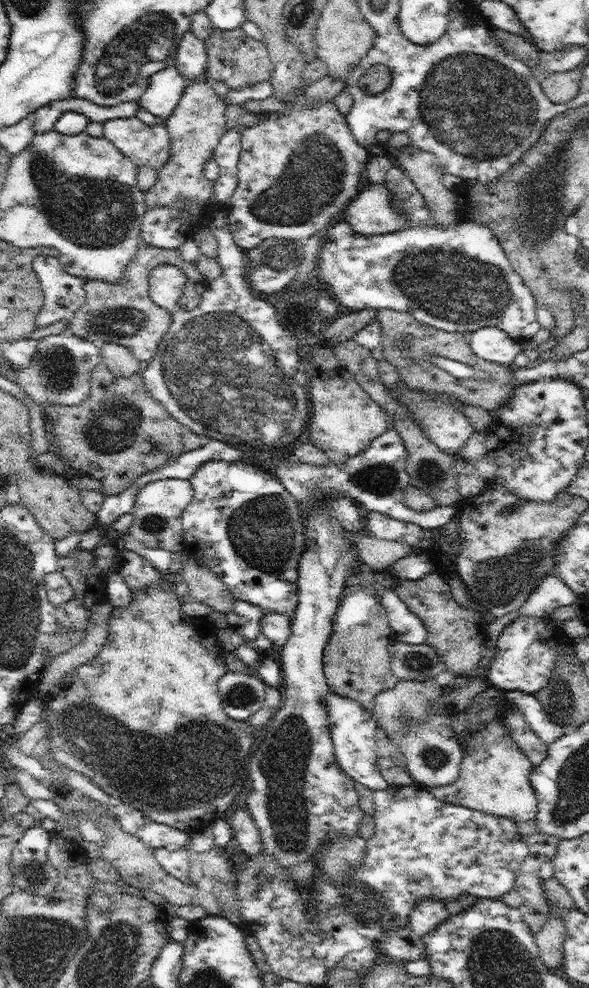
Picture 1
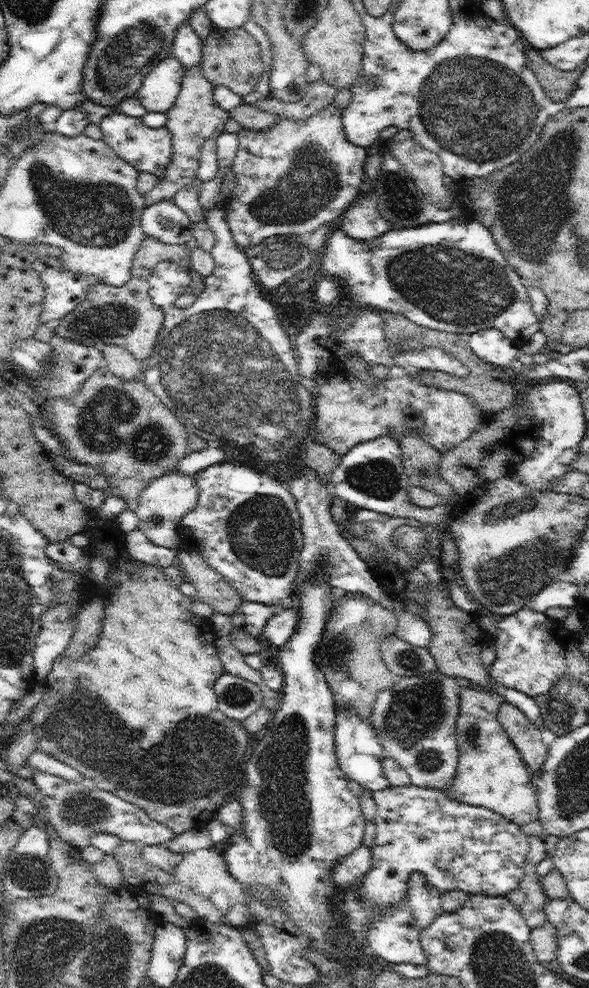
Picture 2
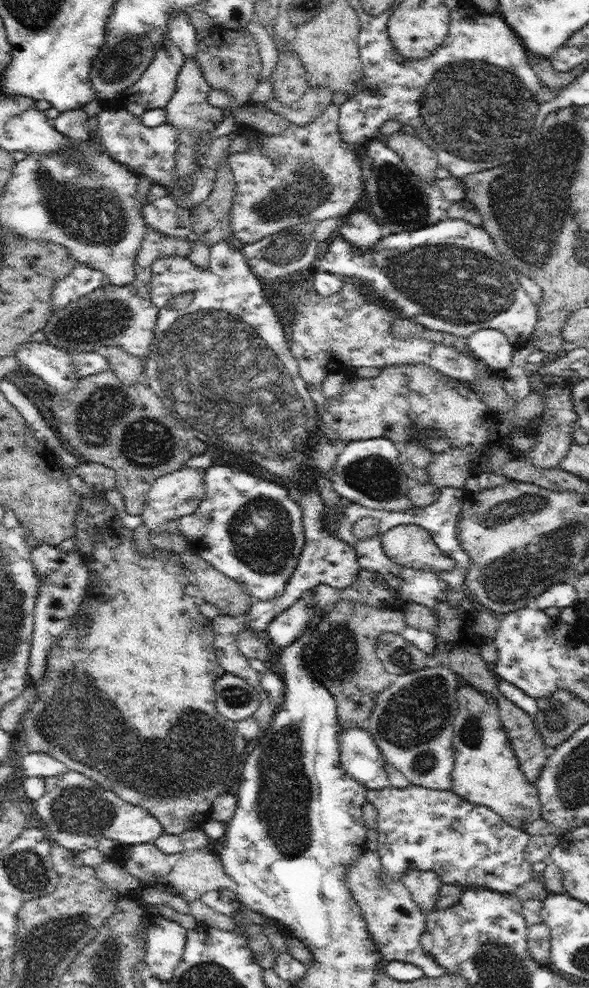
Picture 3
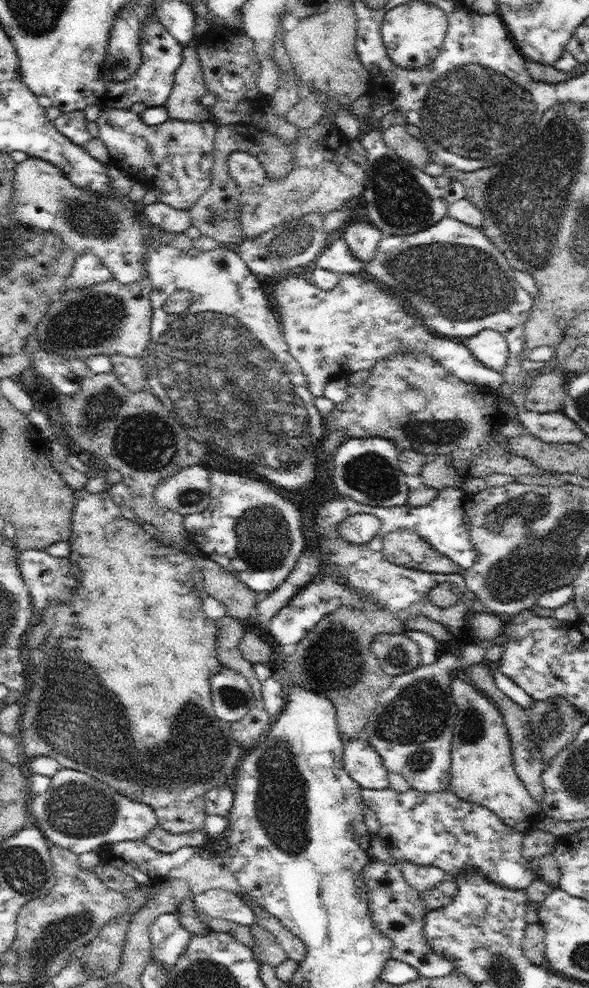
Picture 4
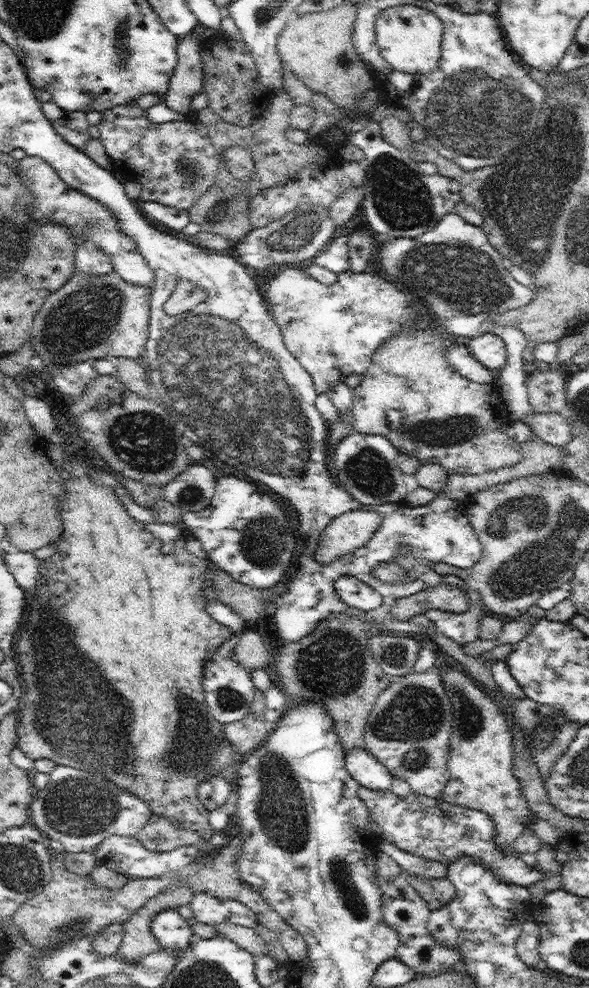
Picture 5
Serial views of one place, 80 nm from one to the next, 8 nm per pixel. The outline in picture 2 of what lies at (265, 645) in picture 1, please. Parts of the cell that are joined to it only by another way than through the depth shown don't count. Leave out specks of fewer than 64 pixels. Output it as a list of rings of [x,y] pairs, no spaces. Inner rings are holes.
[[[244,601],[231,617],[236,630],[246,631],[256,638],[263,634],[267,620],[279,610],[282,610],[280,606]]]

